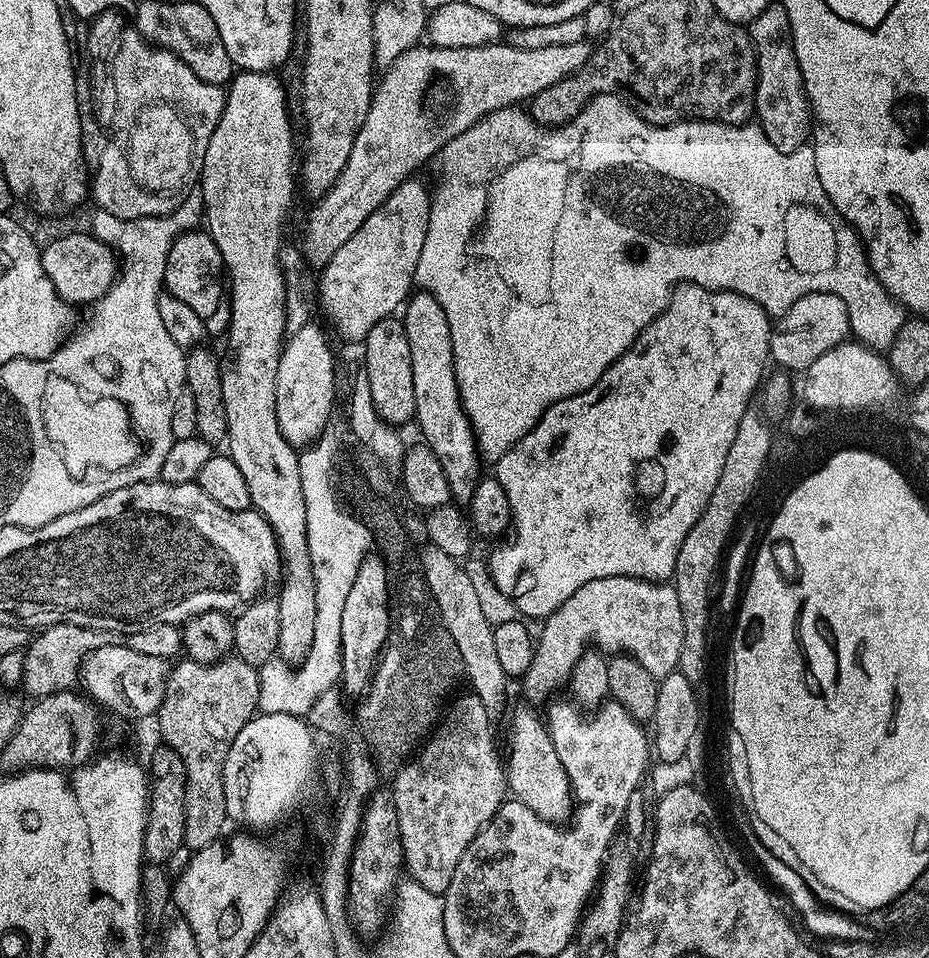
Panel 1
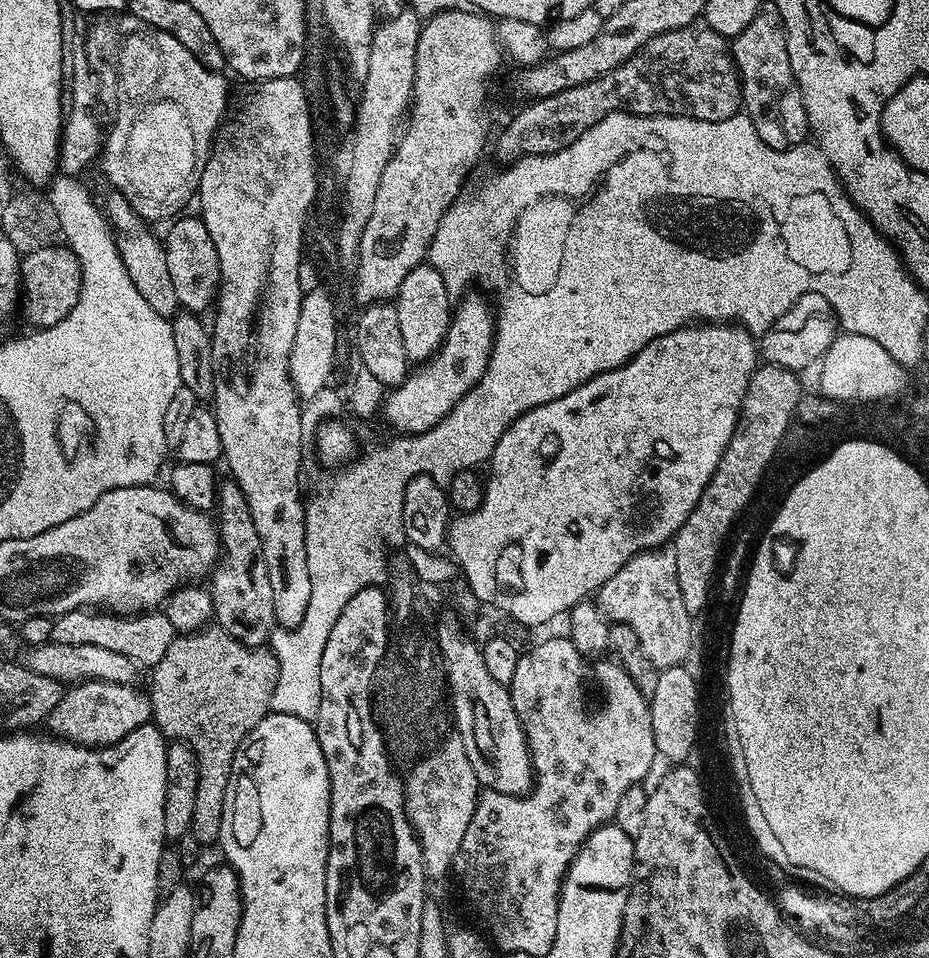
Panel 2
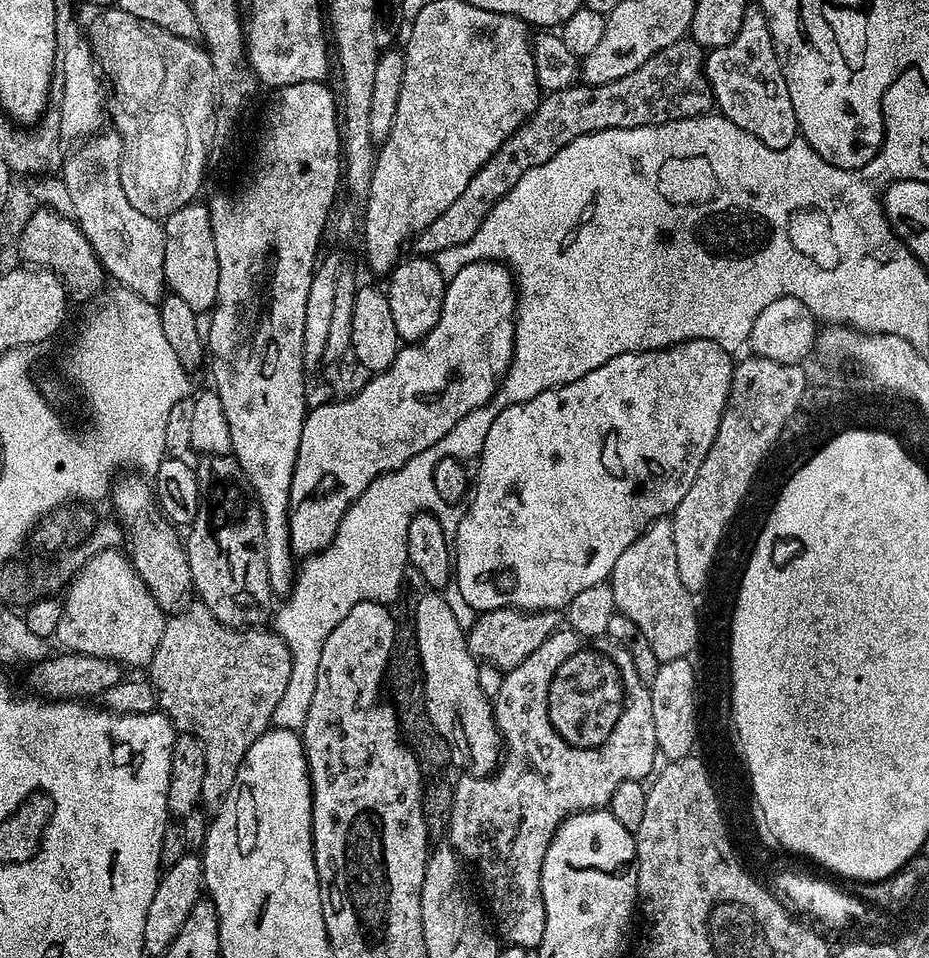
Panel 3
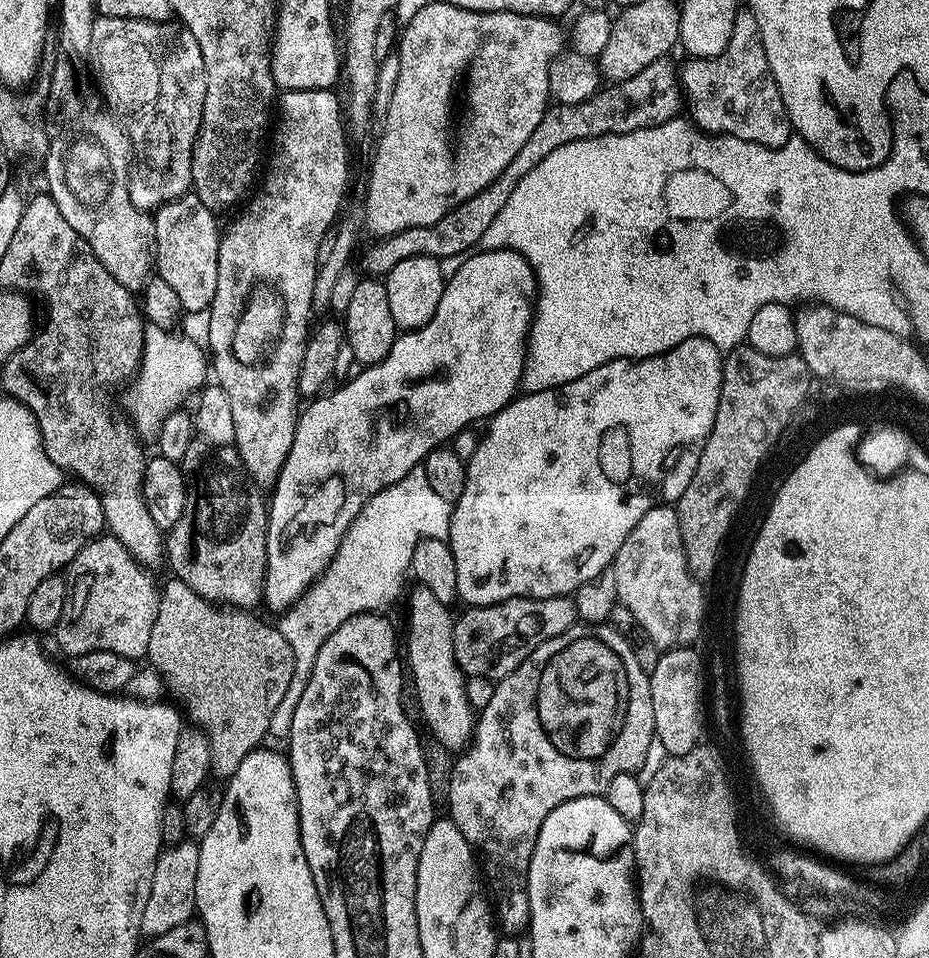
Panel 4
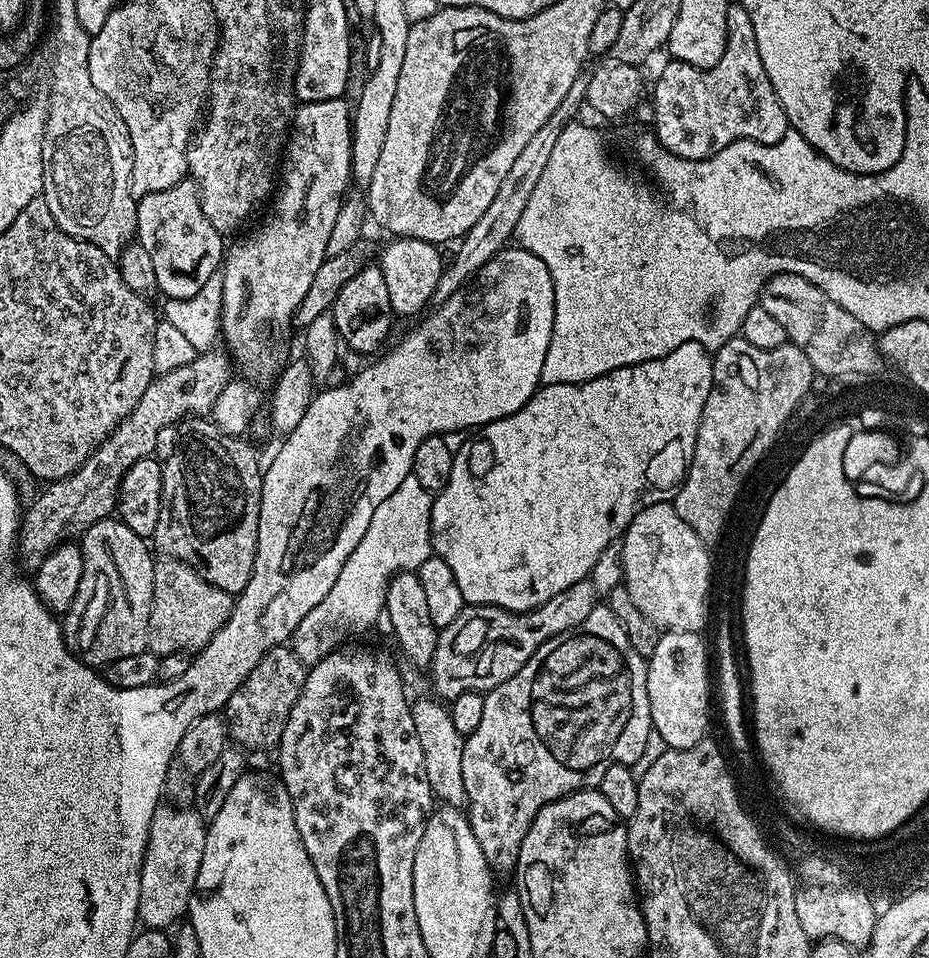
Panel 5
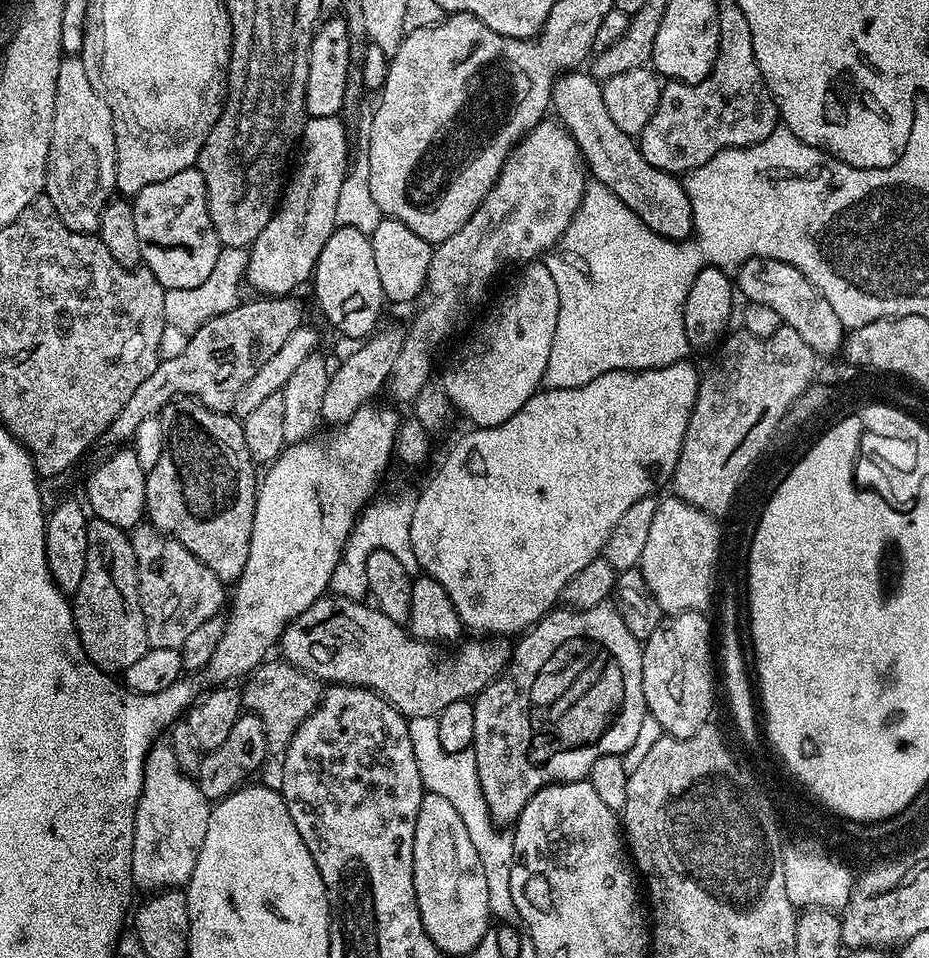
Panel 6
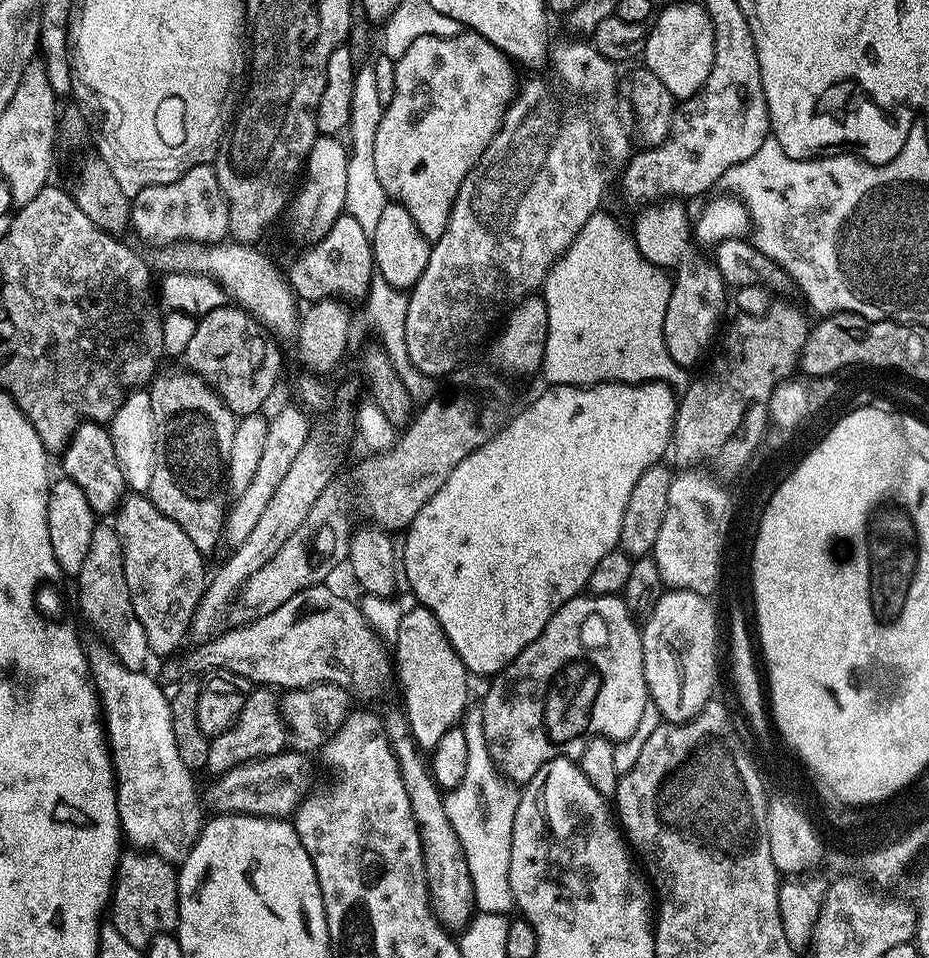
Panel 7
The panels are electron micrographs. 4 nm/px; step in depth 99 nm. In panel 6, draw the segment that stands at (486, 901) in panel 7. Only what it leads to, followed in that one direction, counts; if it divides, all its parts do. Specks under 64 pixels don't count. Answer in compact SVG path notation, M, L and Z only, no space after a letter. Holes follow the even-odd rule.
M413 716L408 720L411 746L414 758L418 763L419 776L427 791L446 798L446 802L457 810L462 822L469 831L470 840L478 851L482 870L486 875L487 893L493 917L503 924L519 927L521 915L514 905L513 894L510 891L510 869L513 865L513 844L511 835L500 829L489 813L481 784L478 782L477 758L471 747L458 752L447 752L440 744L438 734L438 719L433 716Z

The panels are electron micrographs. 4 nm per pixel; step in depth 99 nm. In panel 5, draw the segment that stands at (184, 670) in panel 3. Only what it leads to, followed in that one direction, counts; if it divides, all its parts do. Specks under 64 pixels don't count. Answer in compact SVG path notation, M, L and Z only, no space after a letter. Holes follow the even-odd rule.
M160 558L154 566L154 594L148 627L148 651L166 656L177 650L207 648L214 634L232 616L233 593L218 590L180 560ZM291 647L271 648L248 672L246 682L228 699L226 705L226 723L228 735L237 745L245 749L275 749L282 738L282 730L286 730L286 718L290 718L290 710L294 710L294 702L304 689L306 665L292 654Z

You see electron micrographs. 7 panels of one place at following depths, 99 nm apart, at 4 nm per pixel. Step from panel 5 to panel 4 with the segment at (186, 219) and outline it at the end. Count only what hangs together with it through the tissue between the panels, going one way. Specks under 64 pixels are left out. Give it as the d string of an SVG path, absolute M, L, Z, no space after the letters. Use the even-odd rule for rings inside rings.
M185 194L166 202L155 209L152 225L156 231L154 268L167 285L178 294L184 312L207 312L214 302L218 290L218 246L222 235L221 225L216 225L217 217L194 194Z

